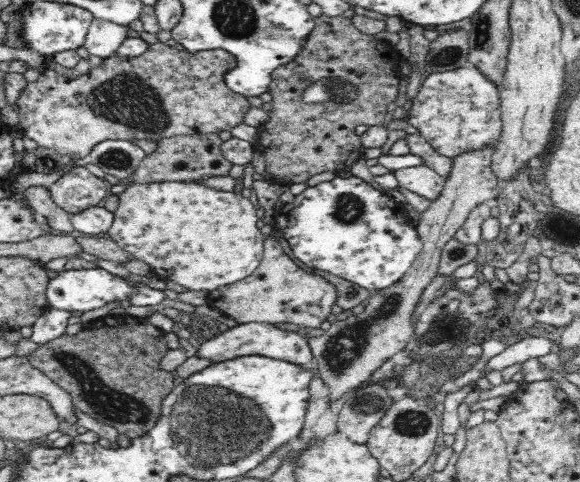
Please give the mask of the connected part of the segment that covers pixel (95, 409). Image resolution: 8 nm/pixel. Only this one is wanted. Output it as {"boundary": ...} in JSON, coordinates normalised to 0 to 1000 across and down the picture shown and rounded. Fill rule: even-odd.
{"boundary":[[[219,651],[195,654],[148,672],[131,695],[107,695],[84,712],[71,714],[45,743],[59,763],[110,805],[141,857],[200,888],[203,898],[231,913],[253,905],[255,894],[269,882],[278,859],[278,832],[302,805],[297,774],[283,772],[274,761],[276,747],[291,728],[284,693],[248,662],[222,658]]]}

